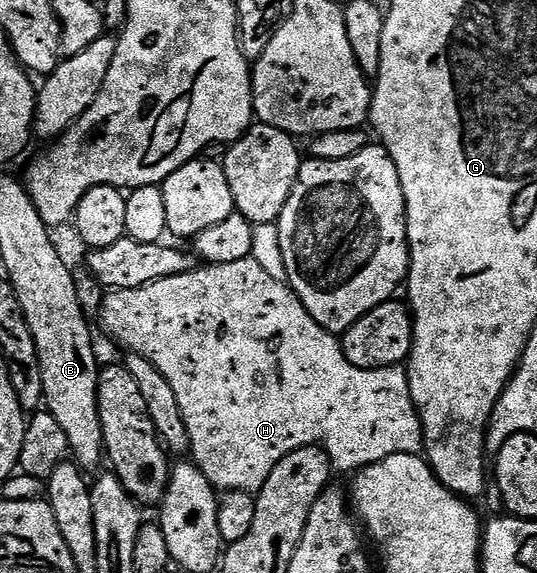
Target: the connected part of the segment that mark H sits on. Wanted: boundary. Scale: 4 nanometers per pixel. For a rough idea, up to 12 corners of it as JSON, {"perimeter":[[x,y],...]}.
{"perimeter":[[253,256],[102,299],[189,456],[257,494],[292,451],[421,454],[361,369]]}

